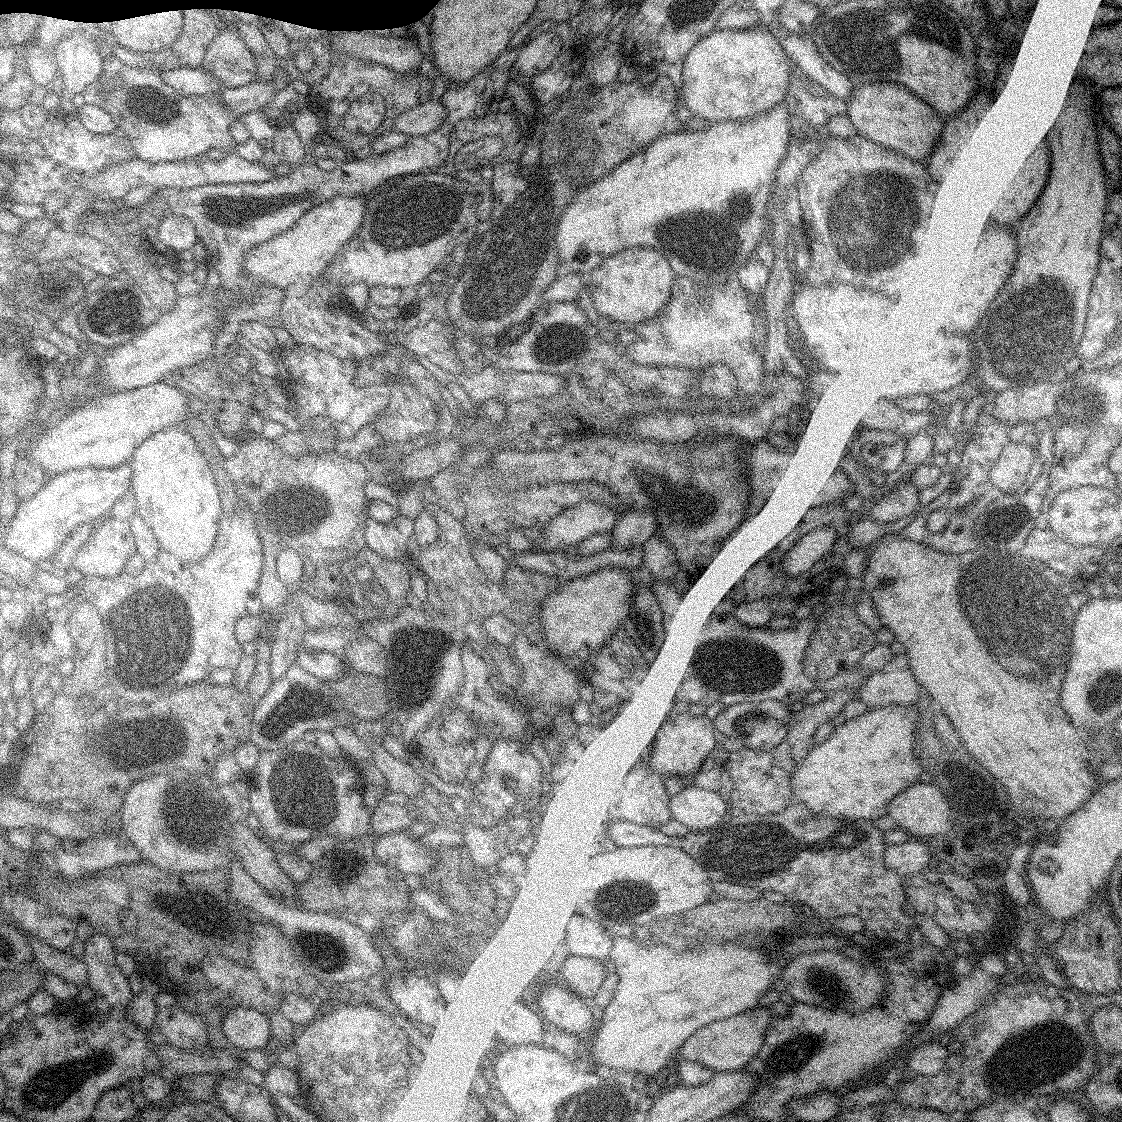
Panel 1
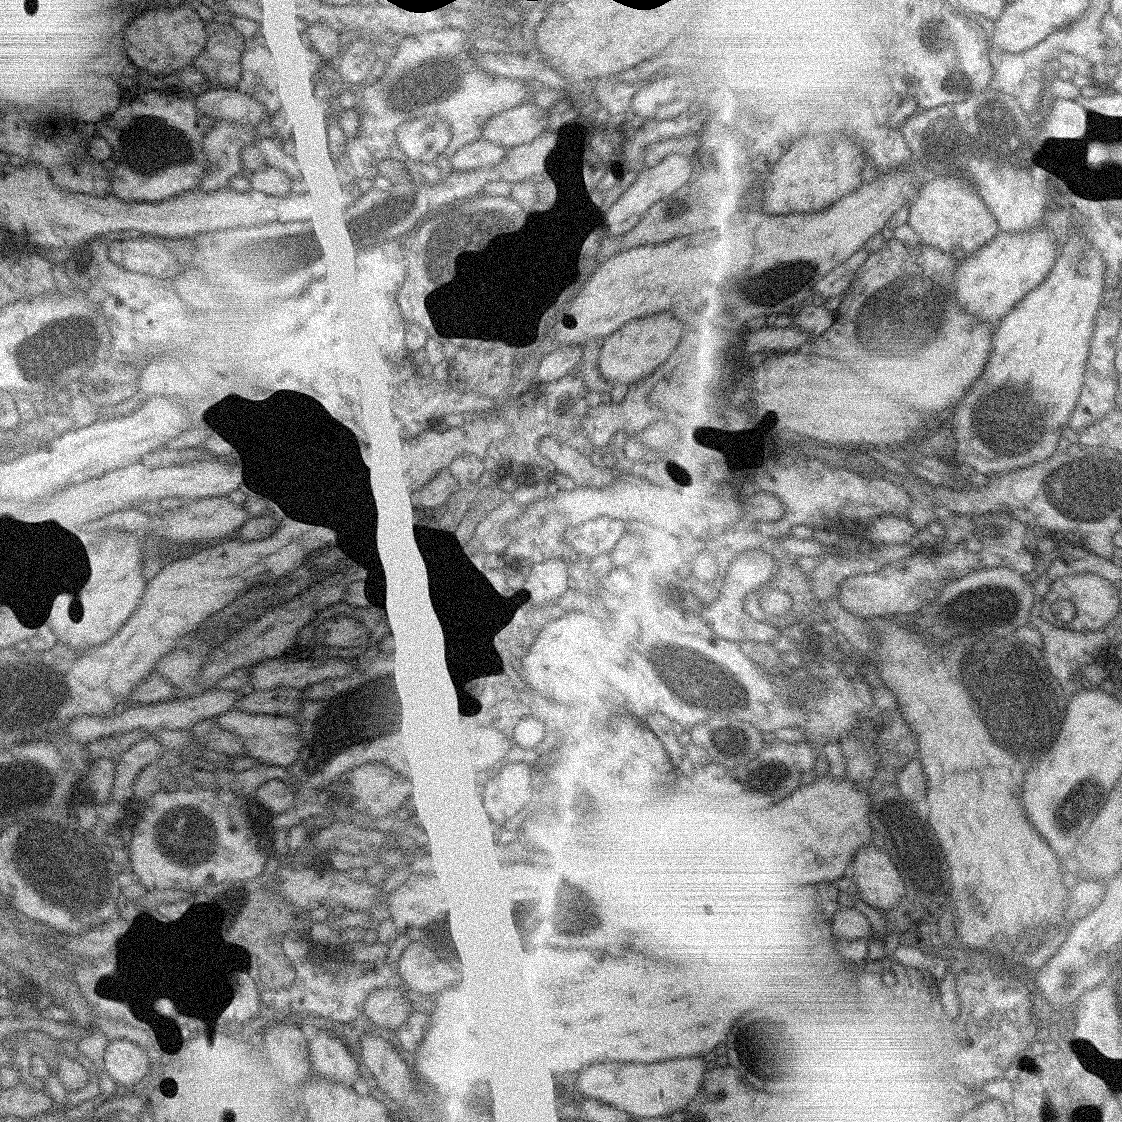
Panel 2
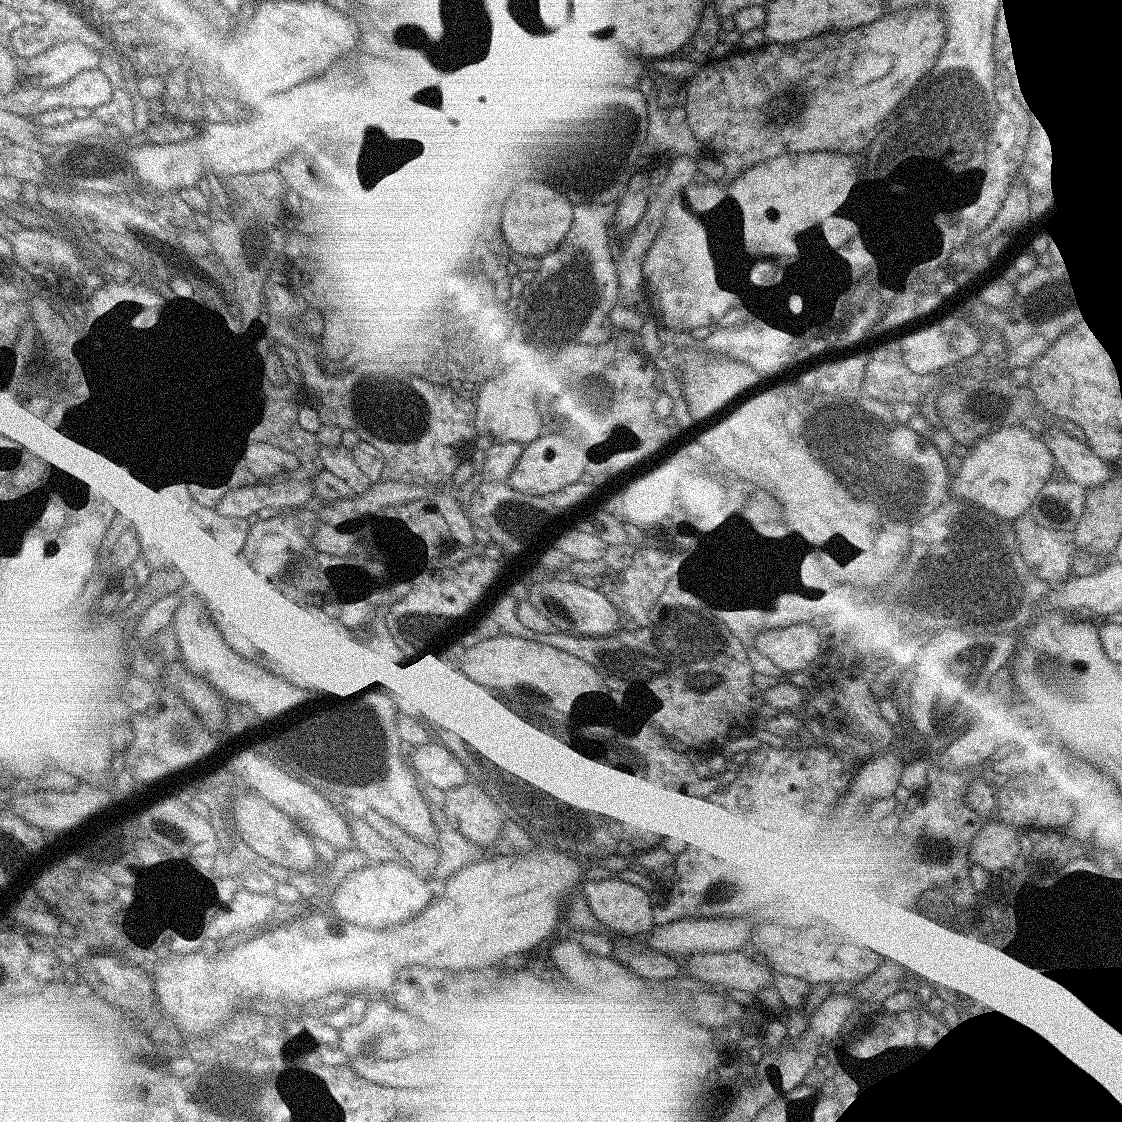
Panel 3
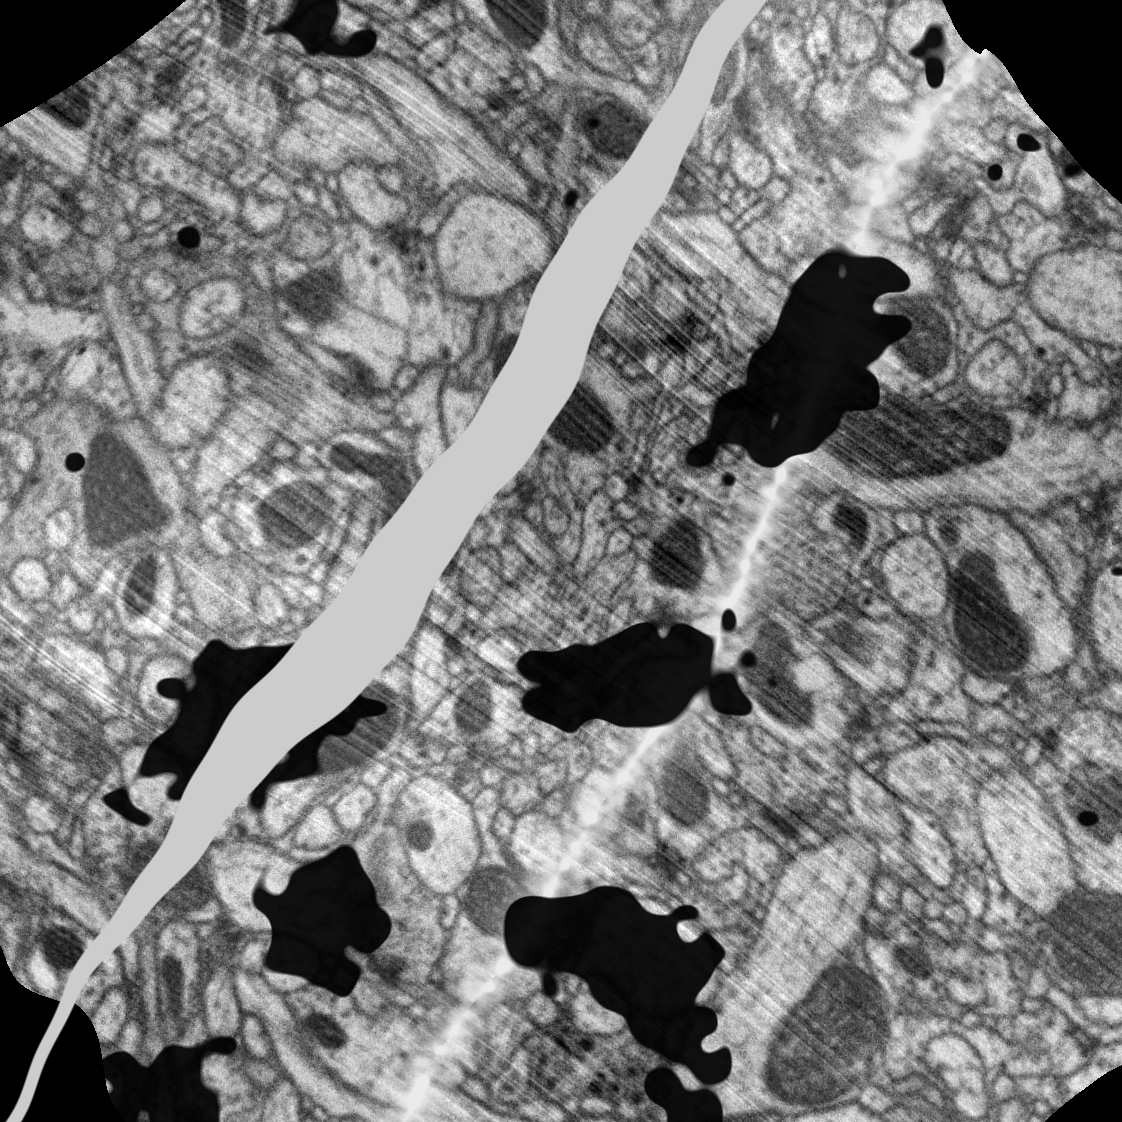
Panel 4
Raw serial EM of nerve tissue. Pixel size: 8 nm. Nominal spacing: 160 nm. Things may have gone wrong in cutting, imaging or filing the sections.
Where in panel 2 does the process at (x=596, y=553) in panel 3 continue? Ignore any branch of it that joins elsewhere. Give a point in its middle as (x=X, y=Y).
(x=623, y=761)

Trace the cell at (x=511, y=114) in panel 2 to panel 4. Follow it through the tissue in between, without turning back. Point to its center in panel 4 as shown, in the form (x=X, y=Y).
(x=991, y=262)

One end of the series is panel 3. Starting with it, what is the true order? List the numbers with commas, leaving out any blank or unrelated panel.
3, 4, 1, 2

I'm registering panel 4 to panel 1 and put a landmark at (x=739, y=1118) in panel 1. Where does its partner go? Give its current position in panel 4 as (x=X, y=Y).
(x=230, y=1010)

